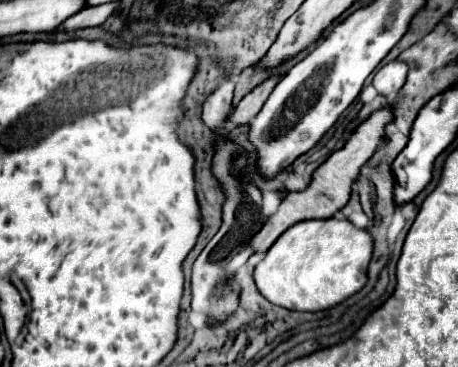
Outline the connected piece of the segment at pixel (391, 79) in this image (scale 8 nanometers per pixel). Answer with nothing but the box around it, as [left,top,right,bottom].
[372,61,408,99]

